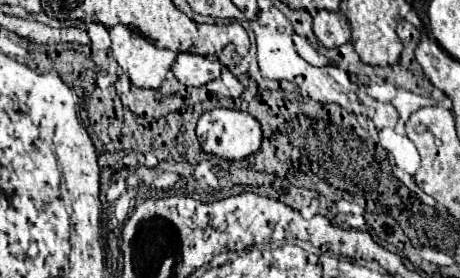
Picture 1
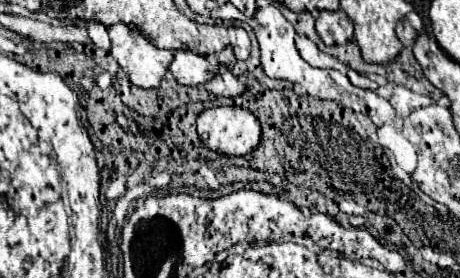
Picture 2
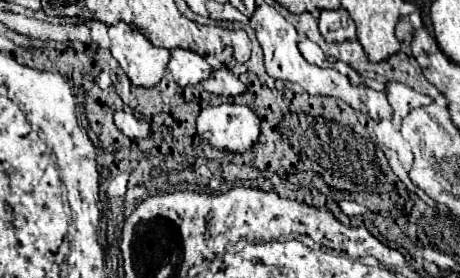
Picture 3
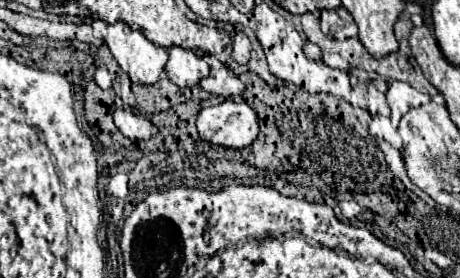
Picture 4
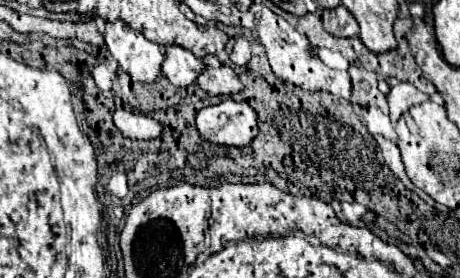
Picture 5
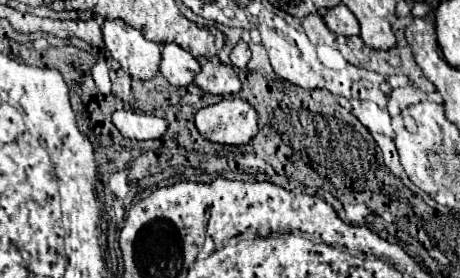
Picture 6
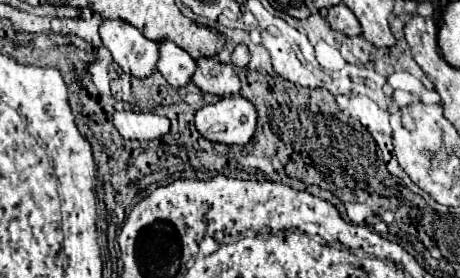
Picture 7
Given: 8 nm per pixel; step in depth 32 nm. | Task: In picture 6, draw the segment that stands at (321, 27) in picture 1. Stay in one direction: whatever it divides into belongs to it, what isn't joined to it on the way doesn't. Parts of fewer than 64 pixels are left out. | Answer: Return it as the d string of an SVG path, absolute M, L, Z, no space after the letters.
M338 4L336 8L328 8L324 20L326 20L326 26L336 34L342 34L342 36L360 34L360 24L356 16L344 4Z

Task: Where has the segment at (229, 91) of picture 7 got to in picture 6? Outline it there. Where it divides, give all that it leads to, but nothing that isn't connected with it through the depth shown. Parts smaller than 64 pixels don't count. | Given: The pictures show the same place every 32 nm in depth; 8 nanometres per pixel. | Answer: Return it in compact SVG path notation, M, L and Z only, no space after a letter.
M200 58L200 72L196 74L194 84L208 94L236 96L240 92L240 80L232 66L212 64L206 58Z

